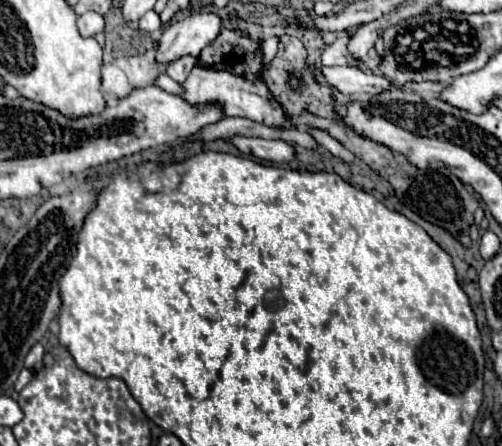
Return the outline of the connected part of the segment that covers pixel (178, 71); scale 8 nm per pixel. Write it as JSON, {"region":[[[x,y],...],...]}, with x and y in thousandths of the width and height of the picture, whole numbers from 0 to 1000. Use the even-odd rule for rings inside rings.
{"region":[[[365,126],[365,130],[357,130],[333,148],[333,170],[341,170],[353,184],[369,184],[369,175],[376,170],[384,148],[388,148],[388,130]]]}

